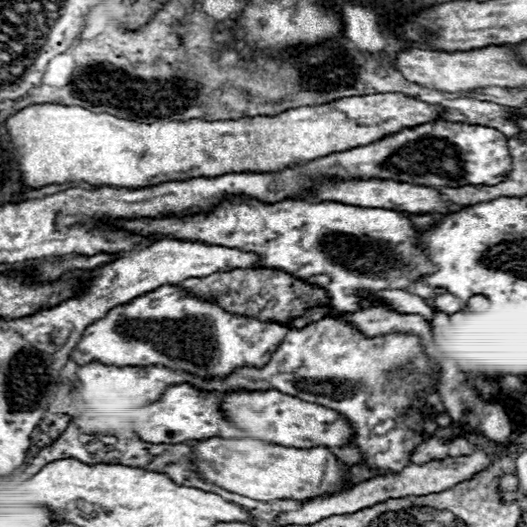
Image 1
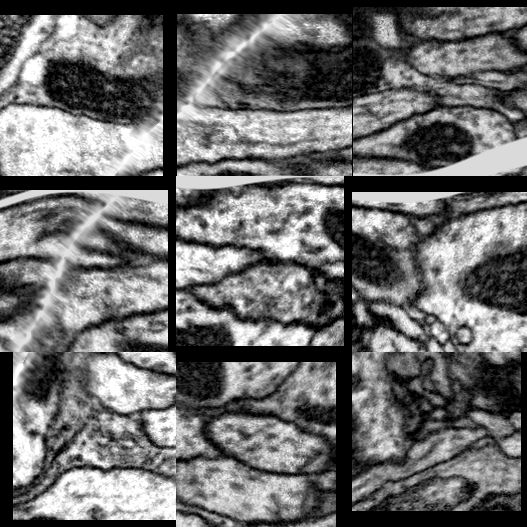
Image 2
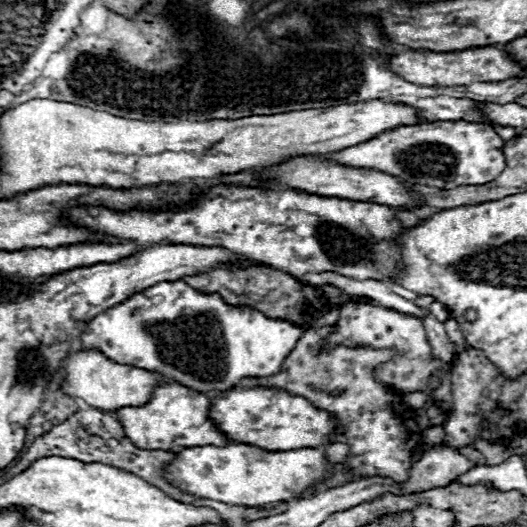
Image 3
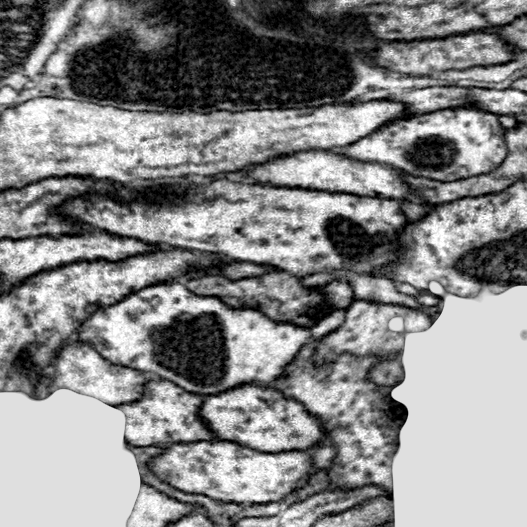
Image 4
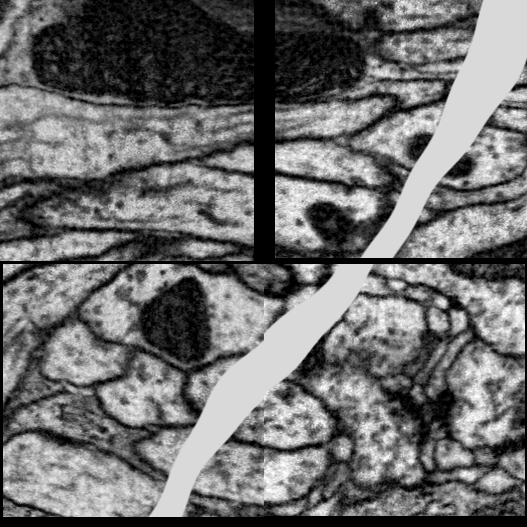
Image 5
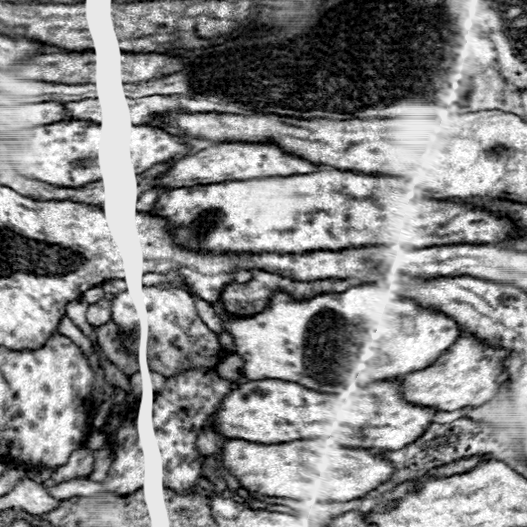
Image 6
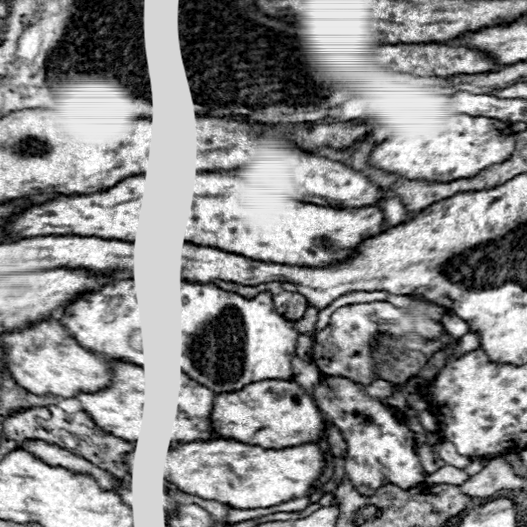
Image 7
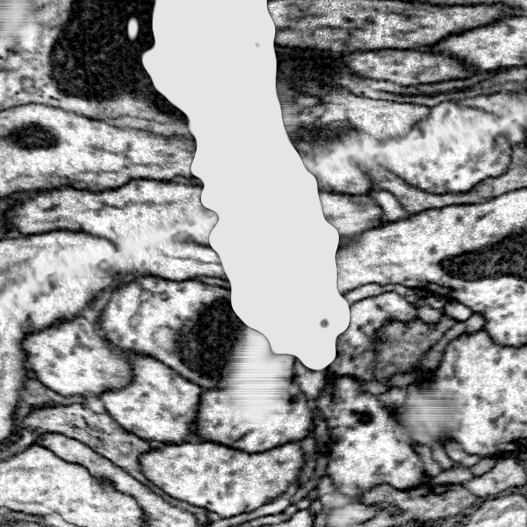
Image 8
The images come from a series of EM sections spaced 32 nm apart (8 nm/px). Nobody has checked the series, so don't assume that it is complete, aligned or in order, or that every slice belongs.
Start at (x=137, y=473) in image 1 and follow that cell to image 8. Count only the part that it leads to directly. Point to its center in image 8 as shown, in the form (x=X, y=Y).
(x=38, y=482)

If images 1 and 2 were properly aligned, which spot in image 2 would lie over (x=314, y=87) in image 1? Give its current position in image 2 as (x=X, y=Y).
(x=336, y=93)

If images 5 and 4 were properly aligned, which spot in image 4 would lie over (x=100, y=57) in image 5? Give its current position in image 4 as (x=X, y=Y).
(x=136, y=65)

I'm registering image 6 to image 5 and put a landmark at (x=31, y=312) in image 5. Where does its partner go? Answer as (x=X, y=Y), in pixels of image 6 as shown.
(x=513, y=333)

